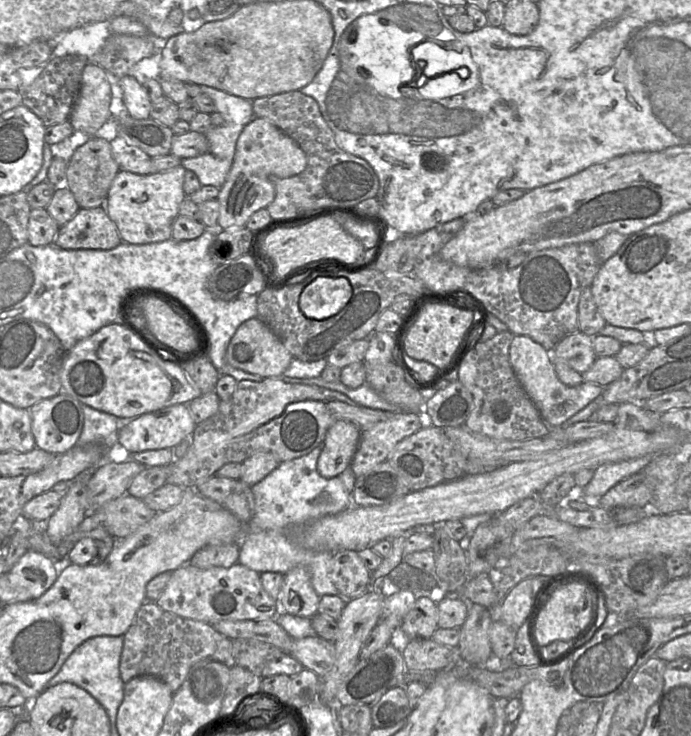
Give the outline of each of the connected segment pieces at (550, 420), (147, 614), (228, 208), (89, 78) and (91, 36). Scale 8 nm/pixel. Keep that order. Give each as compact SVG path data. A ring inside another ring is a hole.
M515 335L510 345L509 356L510 364L520 384L551 428L563 425L598 398L604 390L604 387L595 383L582 382L573 387L562 383L556 375L551 352L529 336Z
M147 600L139 608L124 635L120 676L125 684L138 676L153 676L164 681L175 693L186 679L190 668L201 660L235 665L232 640L216 631L211 624L183 618Z
M254 117L242 130L232 167L217 197L220 204L218 224L223 229L244 227L250 216L274 200L273 177L288 178L305 170L307 156L298 143L270 120Z
M87 63L69 117L74 131L92 136L111 117L111 99L111 86L105 70L96 63Z
M107 21L94 22L59 33L50 39L52 57L75 54L91 58L112 34L107 28Z

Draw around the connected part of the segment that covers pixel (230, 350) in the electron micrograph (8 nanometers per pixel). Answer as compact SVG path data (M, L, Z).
M258 317L248 319L238 327L226 350L229 365L264 378L282 376L292 359L282 341Z

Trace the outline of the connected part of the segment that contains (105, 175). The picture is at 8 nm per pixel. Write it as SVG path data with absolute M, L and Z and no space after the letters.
M92 137L77 148L68 161L64 185L72 192L80 208L105 206L108 191L119 171L110 142L103 138Z

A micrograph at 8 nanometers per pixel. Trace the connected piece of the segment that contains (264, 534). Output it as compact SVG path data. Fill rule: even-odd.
M322 444L302 457L281 462L264 479L252 486L255 511L245 527L244 536L239 541L238 562L259 574L275 572L285 575L294 567L303 566L309 570L312 585L320 597L341 596L329 578L329 563L333 553L309 550L298 544L298 536L306 525L321 517L339 514L353 506L352 491L356 476L351 466L339 476L325 478L317 470L321 451ZM322 492L331 495L331 503L318 502L317 498Z

